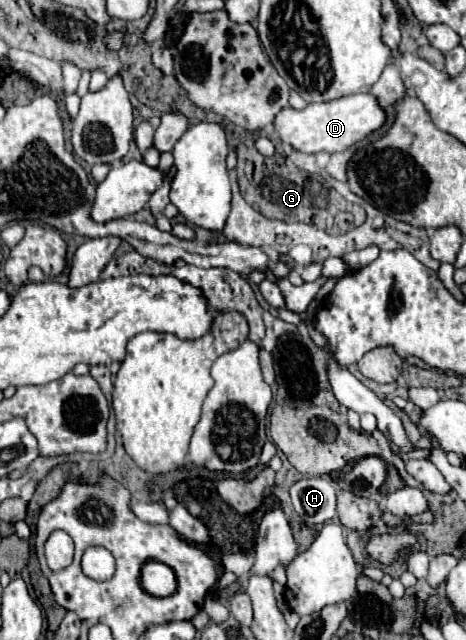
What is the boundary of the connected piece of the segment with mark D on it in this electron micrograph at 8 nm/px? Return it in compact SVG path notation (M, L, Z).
M360 92L322 104L308 104L304 110L292 110L288 106L278 112L274 126L282 142L290 144L300 152L316 154L316 152L342 152L358 144L360 140L368 138L378 128L382 128L384 122L386 122L386 112L378 104L376 96L368 92Z

